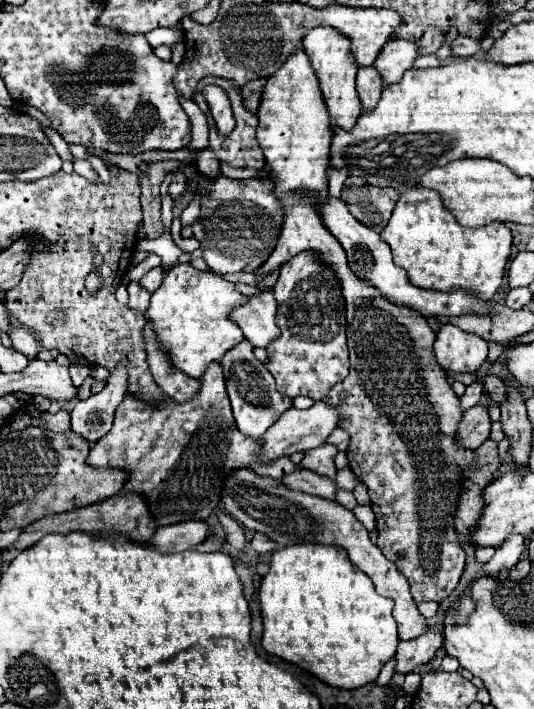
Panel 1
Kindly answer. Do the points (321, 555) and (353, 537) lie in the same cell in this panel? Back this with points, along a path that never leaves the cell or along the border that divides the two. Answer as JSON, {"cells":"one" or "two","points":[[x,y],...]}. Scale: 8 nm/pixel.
{"cells":"two","points":[[277,549],[306,543],[344,548],[349,555],[349,560],[361,572],[364,572],[371,578],[375,588]]}

